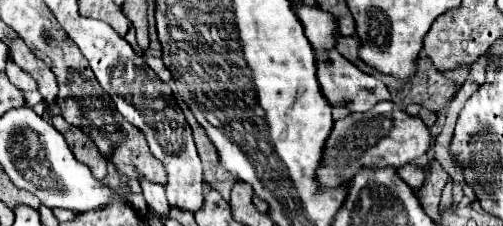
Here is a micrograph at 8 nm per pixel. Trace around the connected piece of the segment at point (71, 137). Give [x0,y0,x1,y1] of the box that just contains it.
[52,115,108,181]

